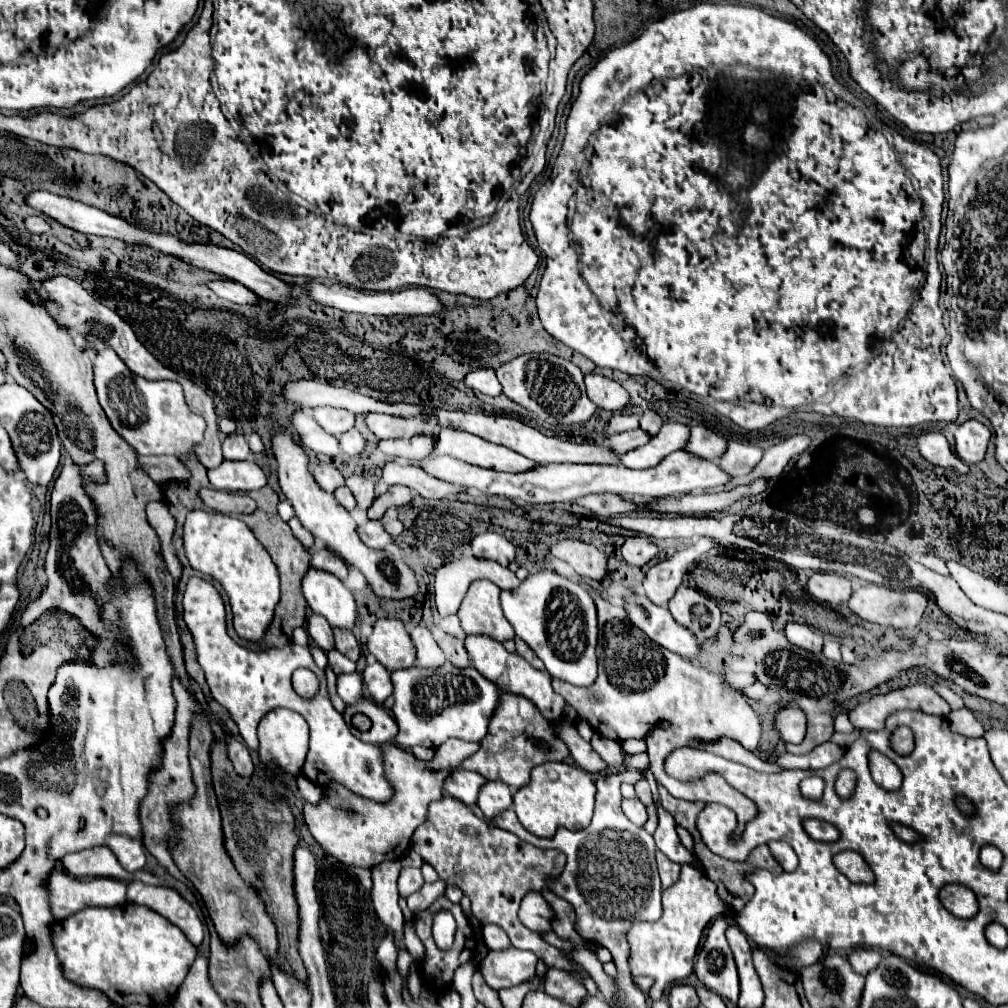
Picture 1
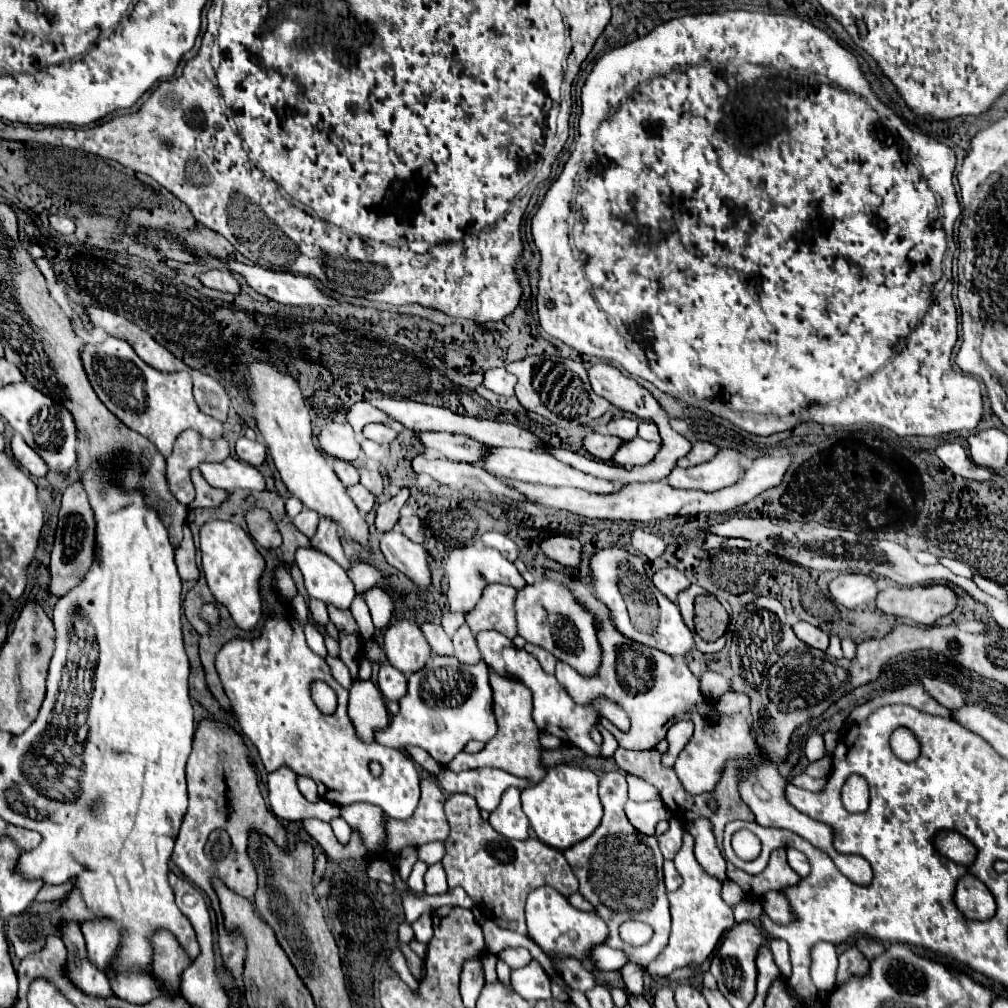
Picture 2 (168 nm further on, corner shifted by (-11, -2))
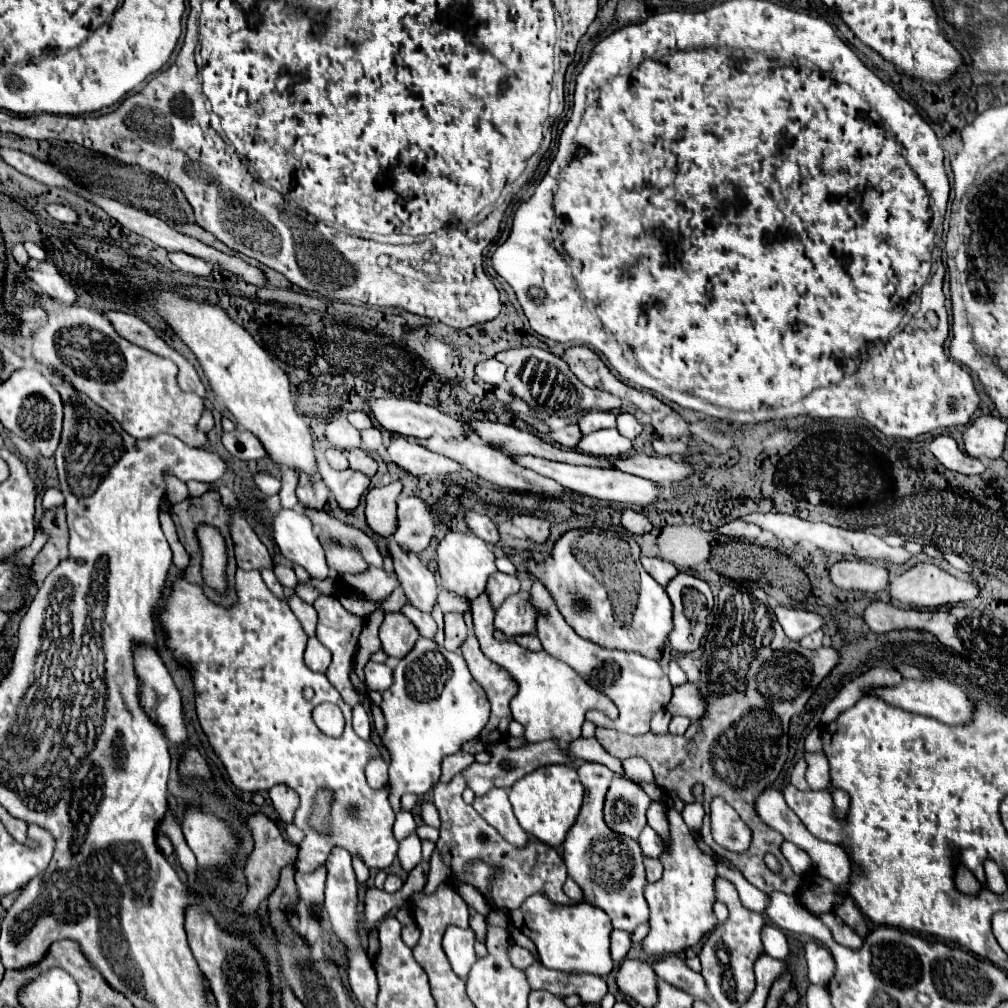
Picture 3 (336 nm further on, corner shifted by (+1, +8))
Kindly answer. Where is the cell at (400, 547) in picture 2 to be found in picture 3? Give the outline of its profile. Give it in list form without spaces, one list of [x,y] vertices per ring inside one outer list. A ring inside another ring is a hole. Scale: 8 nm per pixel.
[[[390,542],[390,552],[394,560],[394,570],[400,578],[400,586],[408,596],[408,602],[422,612],[432,612],[432,608],[438,604],[438,586],[434,574],[422,566],[418,556],[400,552],[400,546],[394,542]]]

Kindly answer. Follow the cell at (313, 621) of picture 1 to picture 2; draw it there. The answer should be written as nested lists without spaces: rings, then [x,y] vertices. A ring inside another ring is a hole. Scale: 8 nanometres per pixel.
[[[310,600],[310,614],[312,614],[312,620],[316,622],[316,626],[320,626],[320,628],[326,628],[328,626],[330,616],[328,616],[328,610],[326,610],[324,602]]]

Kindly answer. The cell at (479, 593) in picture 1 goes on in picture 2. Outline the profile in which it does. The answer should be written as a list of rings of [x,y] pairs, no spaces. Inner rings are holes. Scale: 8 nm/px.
[[[488,584],[476,608],[466,614],[466,624],[470,630],[474,634],[482,630],[496,630],[512,640],[518,634],[514,618],[514,596],[516,588],[512,586]]]

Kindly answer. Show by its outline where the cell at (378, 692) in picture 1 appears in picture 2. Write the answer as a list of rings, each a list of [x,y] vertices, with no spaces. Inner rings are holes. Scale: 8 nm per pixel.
[[[386,662],[378,670],[378,688],[386,700],[398,702],[406,694],[406,676]]]

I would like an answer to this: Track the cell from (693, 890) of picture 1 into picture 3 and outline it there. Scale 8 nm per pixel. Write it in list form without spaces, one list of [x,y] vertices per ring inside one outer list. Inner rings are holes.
[[[668,810],[672,852],[664,852],[660,862],[664,864],[664,874],[658,882],[646,884],[644,896],[650,908],[650,932],[644,938],[644,950],[650,956],[668,956],[698,944],[706,932],[716,926],[716,916],[712,904],[716,902],[714,882],[716,882],[716,864],[710,856],[702,854],[696,846],[694,834],[688,830],[686,822],[678,812]]]

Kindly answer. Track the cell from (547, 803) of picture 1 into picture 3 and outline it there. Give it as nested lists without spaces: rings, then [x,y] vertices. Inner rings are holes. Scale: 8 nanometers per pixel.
[[[544,766],[534,770],[532,774],[520,778],[512,788],[510,788],[510,804],[514,810],[514,816],[518,818],[520,826],[540,842],[558,848],[564,838],[568,828],[574,824],[580,804],[584,798],[584,786],[578,780],[578,774],[570,766]]]

